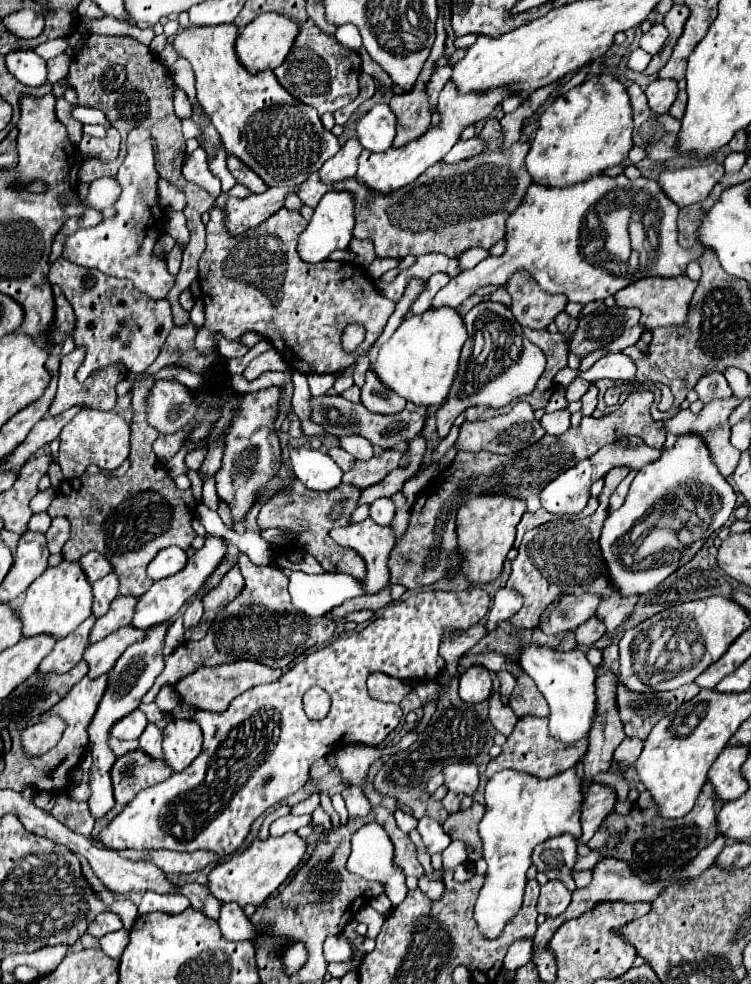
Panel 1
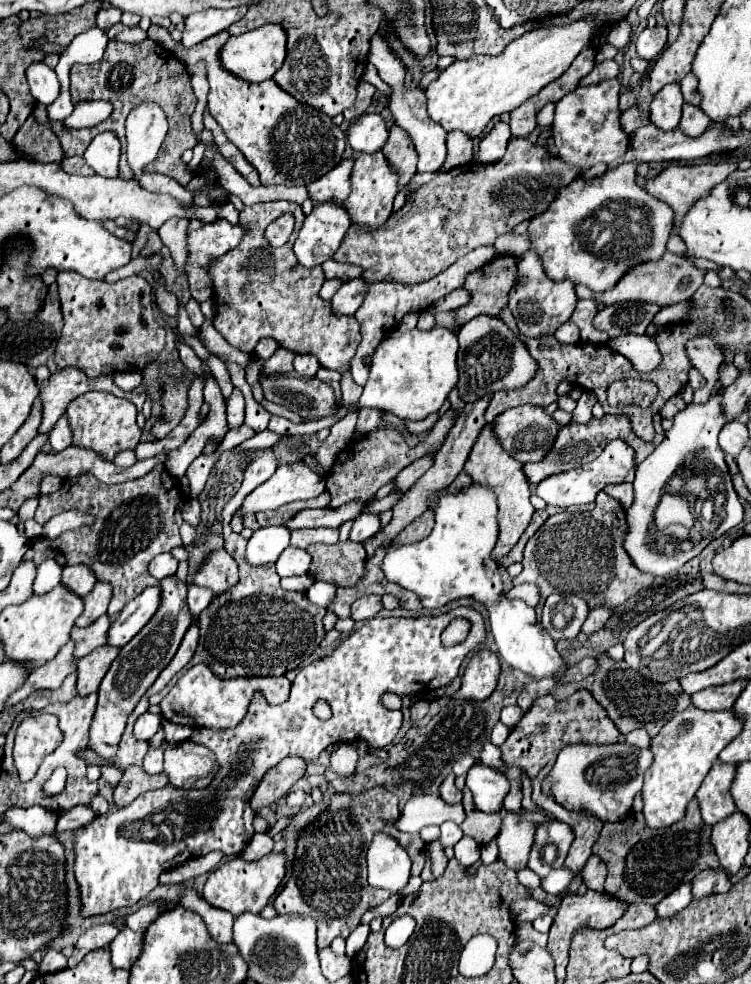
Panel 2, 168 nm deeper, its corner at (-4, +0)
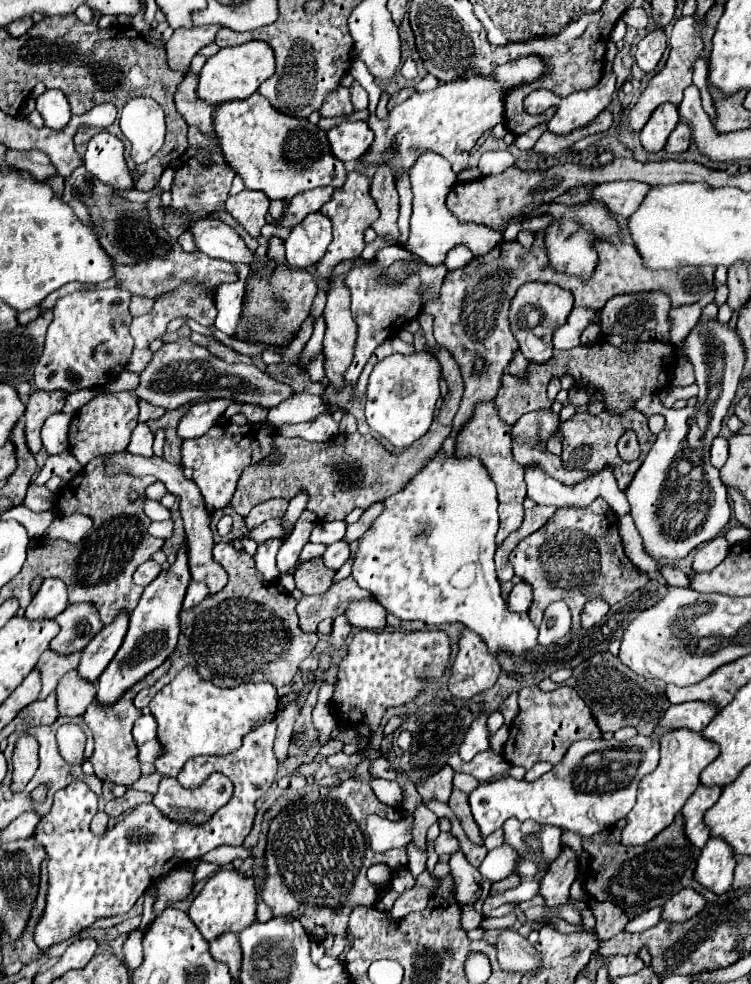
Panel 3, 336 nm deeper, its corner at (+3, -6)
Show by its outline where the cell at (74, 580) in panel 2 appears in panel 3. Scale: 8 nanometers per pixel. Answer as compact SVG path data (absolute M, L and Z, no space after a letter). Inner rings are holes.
M47 578L39 590L39 594L31 600L31 604L25 610L25 616L35 618L55 618L69 606L67 588L63 580Z

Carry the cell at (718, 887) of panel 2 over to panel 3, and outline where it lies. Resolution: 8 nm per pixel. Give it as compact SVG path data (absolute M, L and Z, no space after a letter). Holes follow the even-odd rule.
M685 888L671 896L663 904L663 920L667 922L683 922L699 914L707 906L707 900L703 894L699 894L693 888Z

